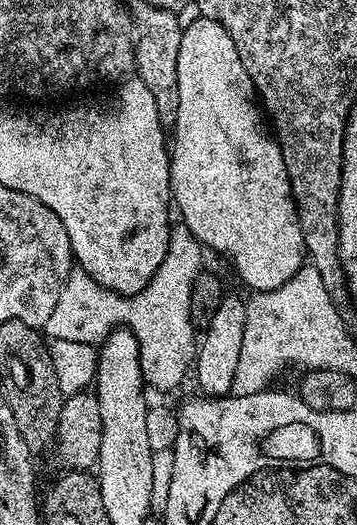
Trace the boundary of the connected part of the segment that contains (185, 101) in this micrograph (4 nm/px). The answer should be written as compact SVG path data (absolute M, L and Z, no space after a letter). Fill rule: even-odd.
M201 16L195 18L195 22L189 23L187 21L182 27L180 56L176 64L178 87L180 88L180 108L172 127L172 145L169 147L172 202L177 213L178 210L182 213L181 225L188 227L194 239L201 242L207 251L215 250L216 253L223 254L234 265L239 280L244 285L251 286L249 288L251 291L280 288L286 281L291 281L293 277L297 276L298 270L304 265L304 255L306 254L304 236L298 219L298 209L292 196L288 172L284 168L284 156L278 147L278 139L274 137L271 127L264 117L264 111L258 95L254 92L252 80L248 76L248 72L244 72L244 63L240 60L240 52L236 52L236 44L232 44L232 36L228 36L228 32L224 32L224 28L216 20Z

